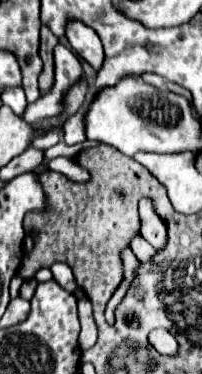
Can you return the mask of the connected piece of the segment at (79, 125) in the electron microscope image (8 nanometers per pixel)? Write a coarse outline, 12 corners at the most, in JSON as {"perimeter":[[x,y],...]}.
{"perimeter":[[85,106],[63,124],[67,146],[85,142]]}

